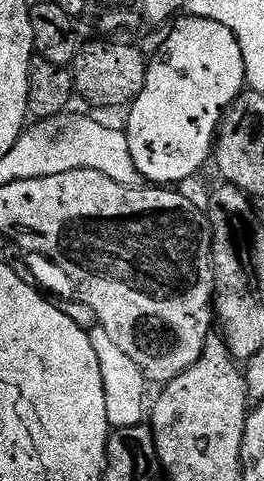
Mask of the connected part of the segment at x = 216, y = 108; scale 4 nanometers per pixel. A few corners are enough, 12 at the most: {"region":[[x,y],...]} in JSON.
{"region":[[178,16],[123,125],[142,178],[177,187],[245,88],[214,19]]}

